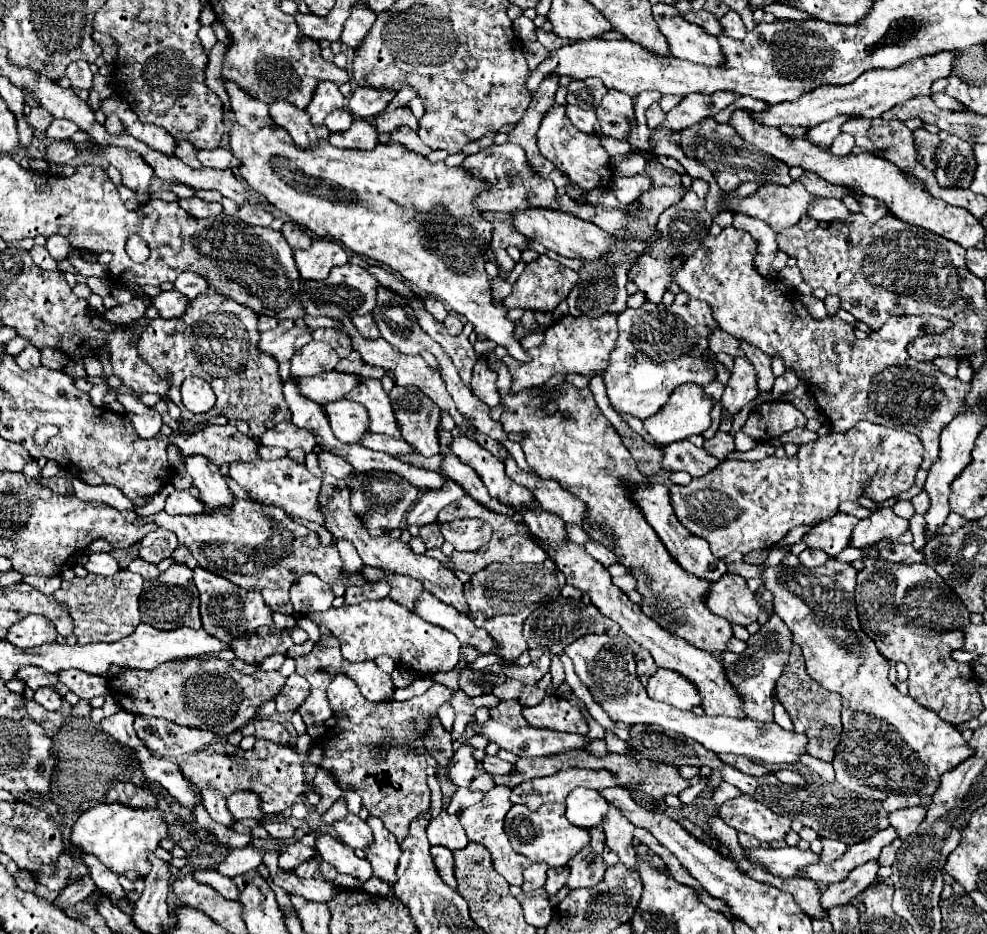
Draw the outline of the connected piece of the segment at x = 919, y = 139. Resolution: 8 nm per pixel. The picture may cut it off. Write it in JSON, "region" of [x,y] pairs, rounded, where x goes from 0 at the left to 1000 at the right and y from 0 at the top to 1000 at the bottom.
{"region":[[[928,139],[928,158],[930,158],[930,171],[940,180],[946,182],[948,173],[946,173],[946,161],[952,152],[952,148],[948,143],[940,143],[938,139]]]}

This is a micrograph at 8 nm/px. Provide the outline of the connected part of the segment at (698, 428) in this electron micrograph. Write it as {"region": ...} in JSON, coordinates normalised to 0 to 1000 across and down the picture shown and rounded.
{"region":[[[691,411],[681,420],[681,424],[669,437],[669,441],[665,441],[661,448],[652,450],[652,458],[657,460],[657,465],[667,475],[679,475],[679,473],[685,473],[685,471],[693,471],[701,465],[711,465],[713,460],[719,458],[721,435],[723,435],[723,428],[713,420],[713,415],[709,415],[705,411]]]}

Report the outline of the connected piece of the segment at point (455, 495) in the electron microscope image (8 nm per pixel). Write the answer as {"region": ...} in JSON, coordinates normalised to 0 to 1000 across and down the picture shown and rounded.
{"region":[[[452,516],[448,525],[434,525],[426,531],[421,542],[413,548],[411,561],[419,561],[419,563],[438,561],[450,542],[462,537],[468,531],[470,531],[470,525],[466,525],[462,516]]]}

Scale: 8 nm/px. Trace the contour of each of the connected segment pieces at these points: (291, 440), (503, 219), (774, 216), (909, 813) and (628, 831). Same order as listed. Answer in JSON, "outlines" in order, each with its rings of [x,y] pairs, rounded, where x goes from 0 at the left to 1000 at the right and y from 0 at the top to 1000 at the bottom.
{"outlines":[[[[284,452],[263,467],[263,475],[265,478],[286,478],[290,482],[306,480],[308,484],[316,484],[316,480],[320,478],[320,471],[310,460],[300,460],[296,452]]],[[[488,229],[488,233],[498,240],[496,266],[501,270],[515,263],[525,263],[527,268],[533,268],[533,255],[519,242],[515,229]]],[[[802,195],[800,199],[778,197],[770,199],[764,208],[756,212],[738,212],[736,225],[742,229],[756,229],[762,233],[774,236],[784,248],[792,248],[798,242],[804,242],[823,216],[823,208],[811,199],[811,195]]],[[[934,863],[914,865],[914,867],[908,867],[908,869],[902,869],[900,880],[902,880],[902,887],[908,889],[910,897],[916,899],[932,884],[932,880],[936,878],[936,872],[938,872],[938,867]]],[[[618,863],[616,876],[612,878],[610,887],[614,891],[614,906],[618,906],[626,914],[628,923],[636,931],[642,931],[644,929],[644,910],[640,904],[642,884],[622,863]]]]}

